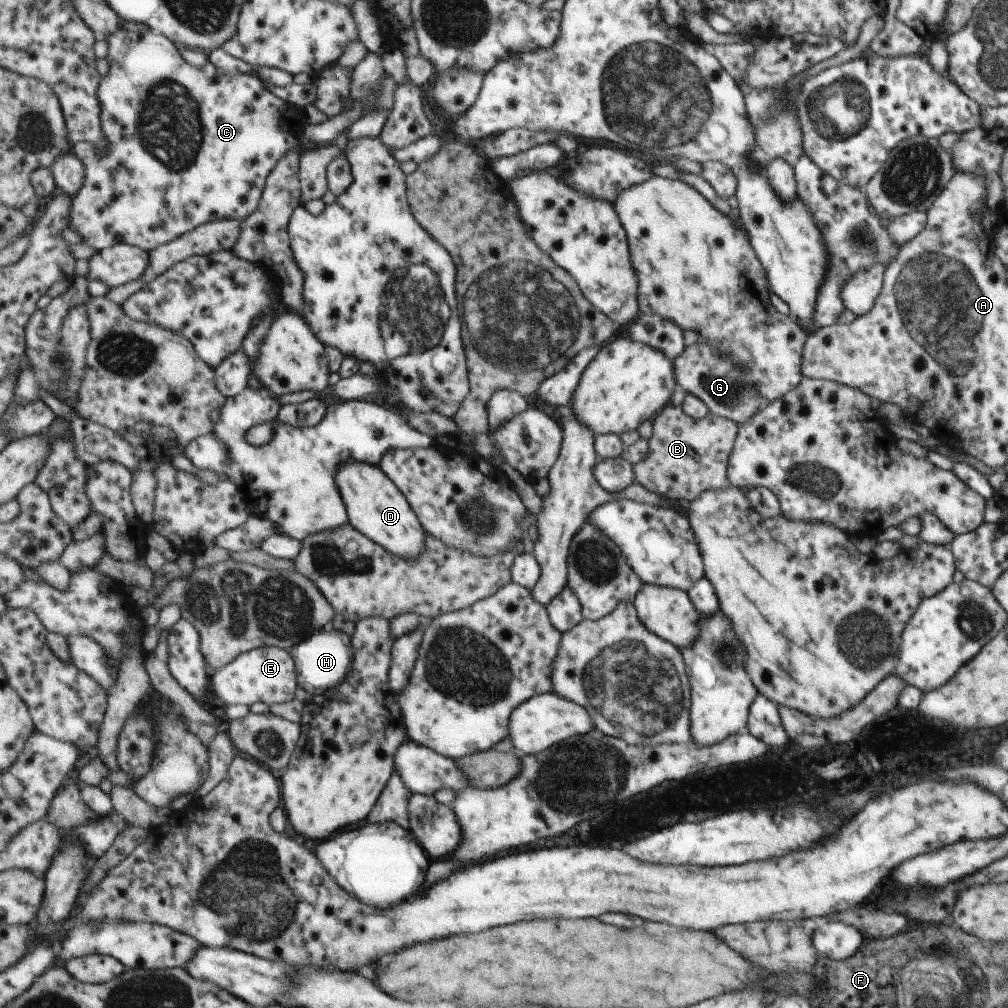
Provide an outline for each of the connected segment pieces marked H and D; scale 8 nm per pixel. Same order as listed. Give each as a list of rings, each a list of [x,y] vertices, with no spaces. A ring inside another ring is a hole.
[[[325,628],[315,632],[305,642],[295,645],[290,653],[295,659],[301,684],[315,693],[339,686],[353,668],[352,638],[353,636],[348,636],[343,631]]]
[[[351,461],[338,470],[337,482],[351,524],[371,540],[400,557],[414,559],[426,550],[426,530],[403,491],[379,465]]]

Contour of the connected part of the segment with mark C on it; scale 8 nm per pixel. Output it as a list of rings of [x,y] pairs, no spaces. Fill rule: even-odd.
[[[121,28],[105,40],[109,46],[107,62],[109,62],[110,69],[100,82],[98,97],[99,102],[102,102],[102,127],[109,139],[110,146],[99,149],[87,141],[79,141],[74,144],[75,155],[83,161],[86,170],[86,181],[83,188],[72,197],[69,228],[75,230],[83,242],[90,247],[102,251],[119,243],[129,243],[151,252],[158,246],[166,245],[201,225],[229,219],[239,221],[248,219],[259,208],[266,188],[267,177],[279,164],[281,158],[289,154],[290,150],[295,147],[301,151],[311,147],[311,142],[306,138],[304,126],[300,136],[295,134],[296,126],[294,125],[297,122],[295,105],[287,104],[287,101],[278,98],[273,92],[269,92],[266,83],[259,76],[253,76],[249,73],[225,74],[217,66],[213,67],[208,60],[206,66],[203,67],[191,65],[179,54],[179,45],[153,30],[139,34],[139,32]]]

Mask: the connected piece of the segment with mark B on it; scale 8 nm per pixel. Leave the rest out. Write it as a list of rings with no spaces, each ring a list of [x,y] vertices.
[[[667,405],[655,415],[655,418],[652,418],[651,422],[652,434],[647,440],[648,455],[642,461],[632,465],[632,473],[637,483],[665,499],[688,501],[695,500],[706,490],[722,489],[729,485],[726,469],[734,442],[737,440],[735,430],[738,430],[731,419],[727,420],[709,412],[703,418],[692,419],[681,410],[679,405]]]

